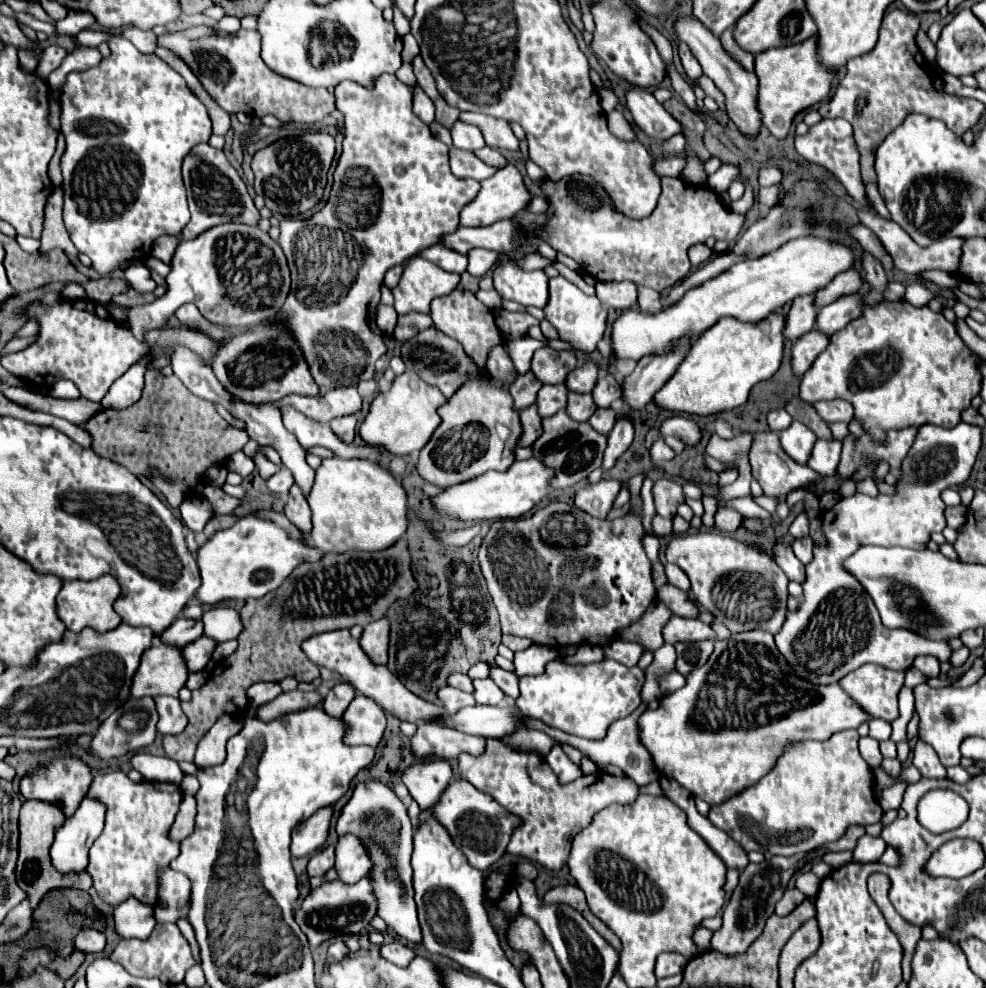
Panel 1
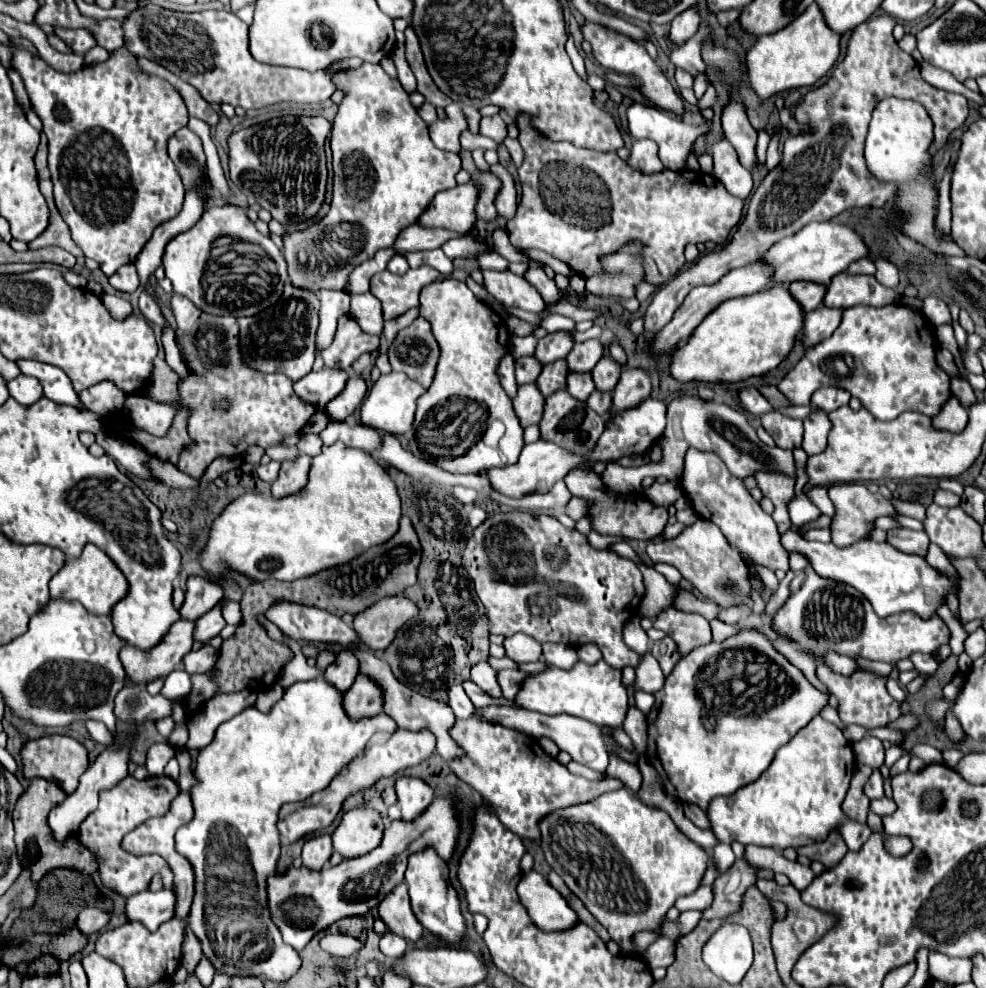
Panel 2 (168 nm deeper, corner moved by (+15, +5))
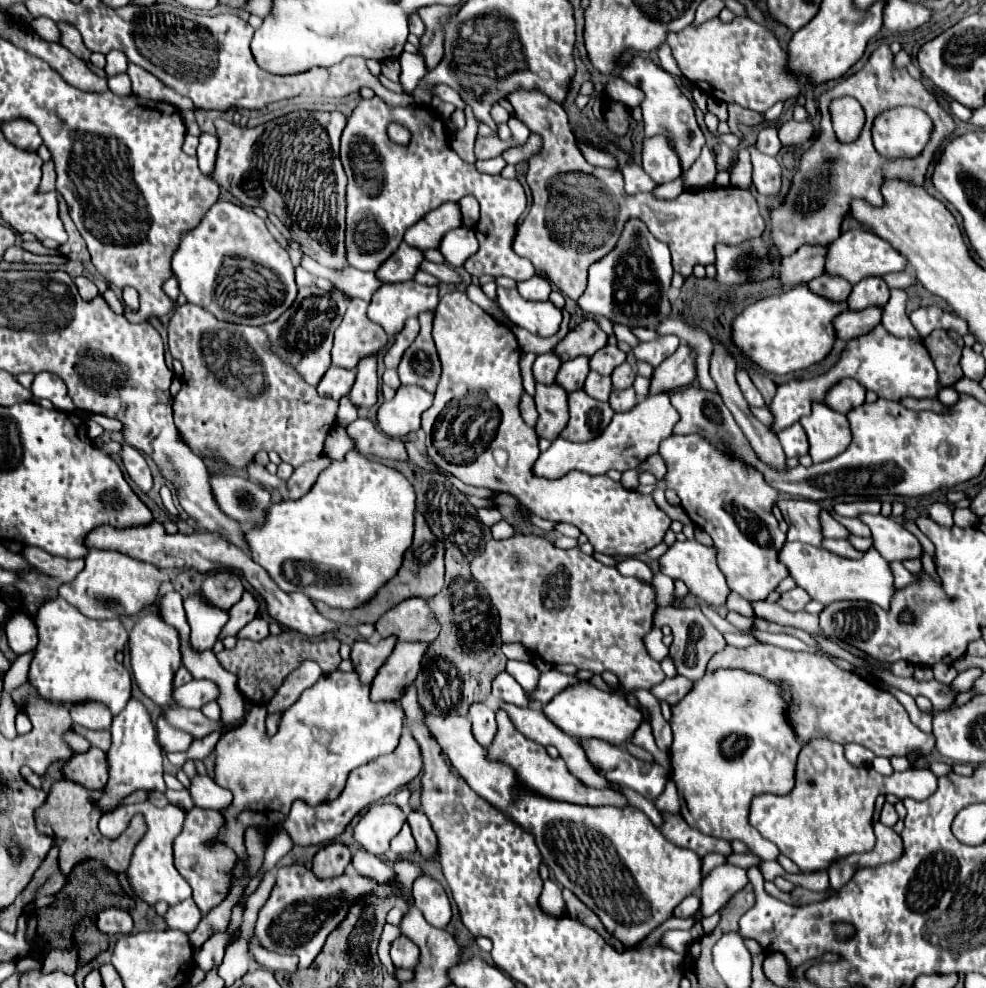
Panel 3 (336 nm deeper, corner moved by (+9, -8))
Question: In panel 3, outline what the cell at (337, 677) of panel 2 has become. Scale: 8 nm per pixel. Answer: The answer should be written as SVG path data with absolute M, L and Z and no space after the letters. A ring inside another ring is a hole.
M389 637L389 639L377 641L375 645L371 645L369 641L357 641L351 647L351 663L353 663L353 669L357 671L359 681L363 685L369 685L373 681L379 667L391 655L395 643L397 643L395 637Z

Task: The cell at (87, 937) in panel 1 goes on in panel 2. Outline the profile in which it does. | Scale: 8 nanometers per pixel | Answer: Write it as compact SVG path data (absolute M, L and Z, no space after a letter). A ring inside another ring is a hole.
M83 908L79 918L77 918L77 926L83 934L95 934L99 930L103 930L111 920L111 912L99 910L99 908Z

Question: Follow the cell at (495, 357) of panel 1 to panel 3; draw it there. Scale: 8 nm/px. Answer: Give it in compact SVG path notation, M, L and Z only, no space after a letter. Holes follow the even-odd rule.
M523 391L523 395L521 395L519 409L521 409L521 417L525 419L525 423L533 427L533 425L535 425L535 417L537 417L537 413L535 413L535 403L533 403L533 397L531 397L529 393L525 393L525 391Z

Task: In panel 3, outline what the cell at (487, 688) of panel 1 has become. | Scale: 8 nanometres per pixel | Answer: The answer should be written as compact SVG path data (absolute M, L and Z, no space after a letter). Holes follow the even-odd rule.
M501 671L495 679L493 679L493 695L505 703L513 703L517 707L527 707L527 695L523 691L523 687L507 673Z

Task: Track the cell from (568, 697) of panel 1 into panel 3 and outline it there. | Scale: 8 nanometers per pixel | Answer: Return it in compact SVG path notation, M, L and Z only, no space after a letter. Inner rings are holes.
M587 681L563 689L555 699L551 699L543 707L543 713L549 717L551 723L555 723L569 737L575 737L575 739L597 737L597 739L603 739L603 741L609 741L615 745L625 743L635 733L635 729L639 727L639 723L643 719L643 715L629 705L629 701L621 689L601 691Z

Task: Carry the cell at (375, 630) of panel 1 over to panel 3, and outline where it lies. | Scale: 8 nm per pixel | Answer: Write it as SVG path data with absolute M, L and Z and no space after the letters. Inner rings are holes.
M413 597L413 599L407 599L399 605L395 605L393 609L389 609L377 623L375 623L375 629L377 633L387 639L387 637L397 637L397 641L425 641L425 643L431 643L437 635L439 635L439 623L433 615L433 611L429 609L427 601L425 599L419 599L419 597Z

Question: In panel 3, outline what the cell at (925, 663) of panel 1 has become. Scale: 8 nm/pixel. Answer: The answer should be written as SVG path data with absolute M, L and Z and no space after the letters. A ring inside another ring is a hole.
M939 663L933 667L933 673L935 673L935 679L943 685L949 685L955 677L957 677L957 671L953 665L945 665L945 663Z

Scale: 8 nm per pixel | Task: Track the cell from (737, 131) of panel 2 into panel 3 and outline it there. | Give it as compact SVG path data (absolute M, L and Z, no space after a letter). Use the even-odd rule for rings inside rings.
M755 145L747 147L753 163L753 185L761 195L777 195L781 187L781 167L775 157L763 155Z

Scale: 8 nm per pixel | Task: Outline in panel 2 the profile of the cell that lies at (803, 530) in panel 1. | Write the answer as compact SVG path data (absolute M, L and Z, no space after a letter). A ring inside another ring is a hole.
M795 530L785 532L781 536L781 542L789 552L803 554L821 578L843 582L859 590L873 604L873 610L881 618L903 610L913 610L919 616L931 616L939 604L945 602L945 594L955 592L951 580L931 568L923 556L905 554L887 542L859 540L851 546L837 548L833 542L809 542Z

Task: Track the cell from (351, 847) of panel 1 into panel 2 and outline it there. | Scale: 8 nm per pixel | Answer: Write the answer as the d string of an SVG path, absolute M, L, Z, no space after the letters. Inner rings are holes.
M363 806L343 814L341 824L333 832L333 848L345 858L355 858L377 848L383 836L383 818L377 810Z

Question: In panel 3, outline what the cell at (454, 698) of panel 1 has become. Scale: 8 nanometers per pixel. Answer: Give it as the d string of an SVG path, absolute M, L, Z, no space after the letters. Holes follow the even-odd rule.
M473 703L469 707L469 719L477 743L487 747L495 735L495 711L489 709L485 703Z

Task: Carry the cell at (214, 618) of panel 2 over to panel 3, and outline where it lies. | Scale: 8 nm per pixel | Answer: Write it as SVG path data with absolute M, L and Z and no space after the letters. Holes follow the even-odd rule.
M243 593L241 601L237 601L231 609L229 609L229 621L225 623L219 639L225 639L227 635L237 635L241 627L245 627L257 613L257 601L251 593Z

